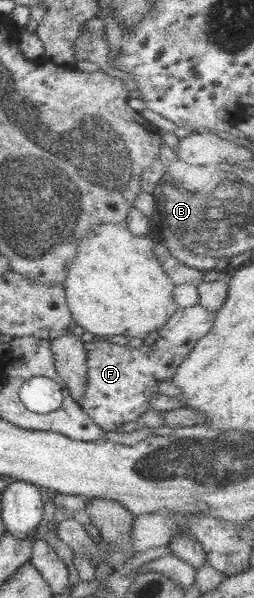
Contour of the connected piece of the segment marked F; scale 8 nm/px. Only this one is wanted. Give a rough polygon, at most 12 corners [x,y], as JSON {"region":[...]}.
{"region":[[178,308],[150,346],[84,343],[79,406],[105,432],[150,409],[215,312]]}

